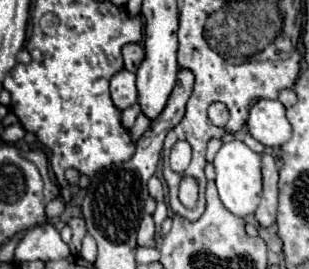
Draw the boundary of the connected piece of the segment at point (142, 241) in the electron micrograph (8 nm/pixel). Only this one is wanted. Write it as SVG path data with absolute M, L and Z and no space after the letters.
M145 215L139 231L137 231L137 245L139 247L157 247L157 229L151 215Z

